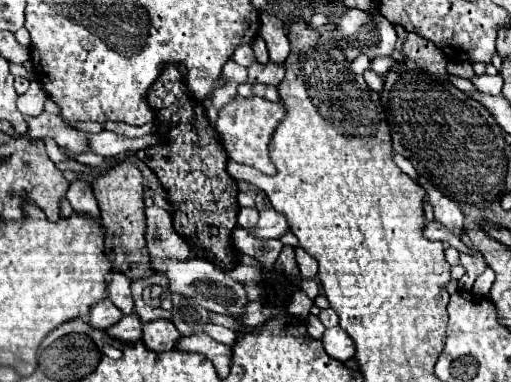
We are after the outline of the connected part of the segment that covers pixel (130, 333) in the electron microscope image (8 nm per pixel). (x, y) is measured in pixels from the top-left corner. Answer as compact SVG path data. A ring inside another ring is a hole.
M129 314L129 316L123 316L117 324L109 326L105 332L107 332L111 338L129 344L129 342L139 342L139 340L141 340L141 326L143 326L143 324L141 324L141 320L137 318L137 314Z

